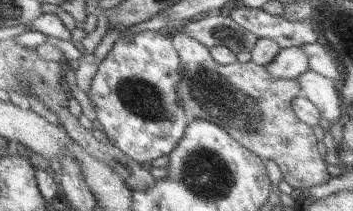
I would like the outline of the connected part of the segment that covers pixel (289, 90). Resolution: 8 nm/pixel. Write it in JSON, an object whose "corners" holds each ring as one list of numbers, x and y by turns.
{"corners":[[178,28,171,32,172,45,179,54,179,62,183,69,182,79,176,83,176,95,178,102,191,119,207,119,211,123,228,131,231,137,238,140,249,151,258,155,265,162,268,159,275,161,279,166,280,173,291,187,306,190,309,187,321,185,332,176,327,172,327,163,319,154,317,138,313,134,313,128,303,123,293,111,292,101,300,95,301,86,296,79,277,79,267,73,263,65,255,65,251,61,247,63,234,63,221,66,215,63,210,55,210,49,203,46,199,41,185,35]]}

